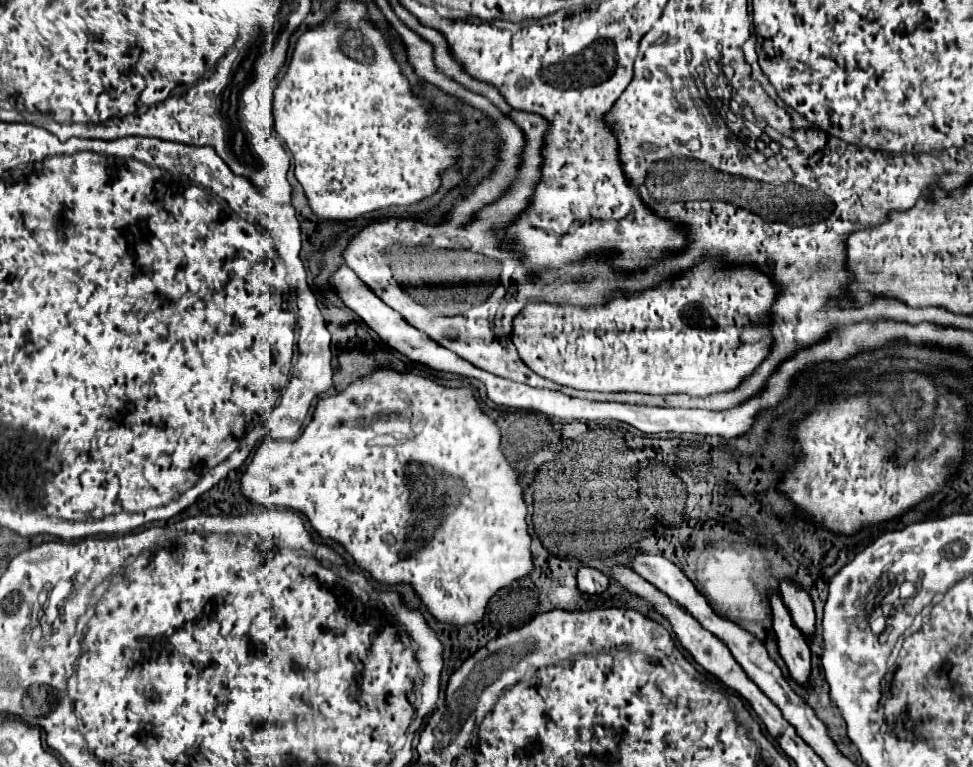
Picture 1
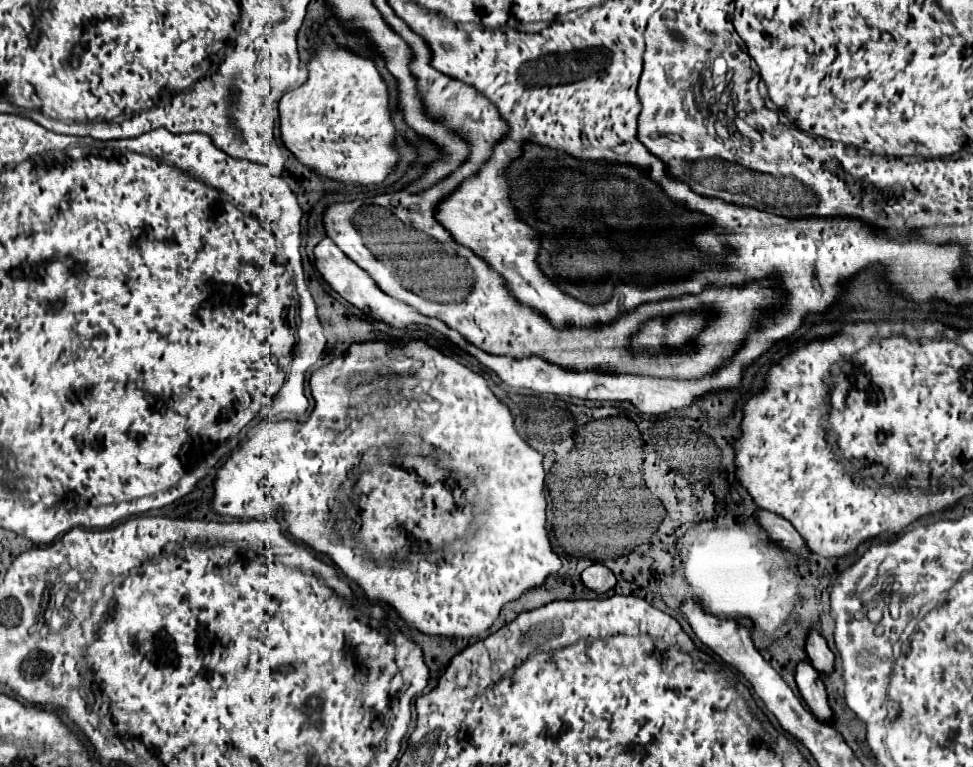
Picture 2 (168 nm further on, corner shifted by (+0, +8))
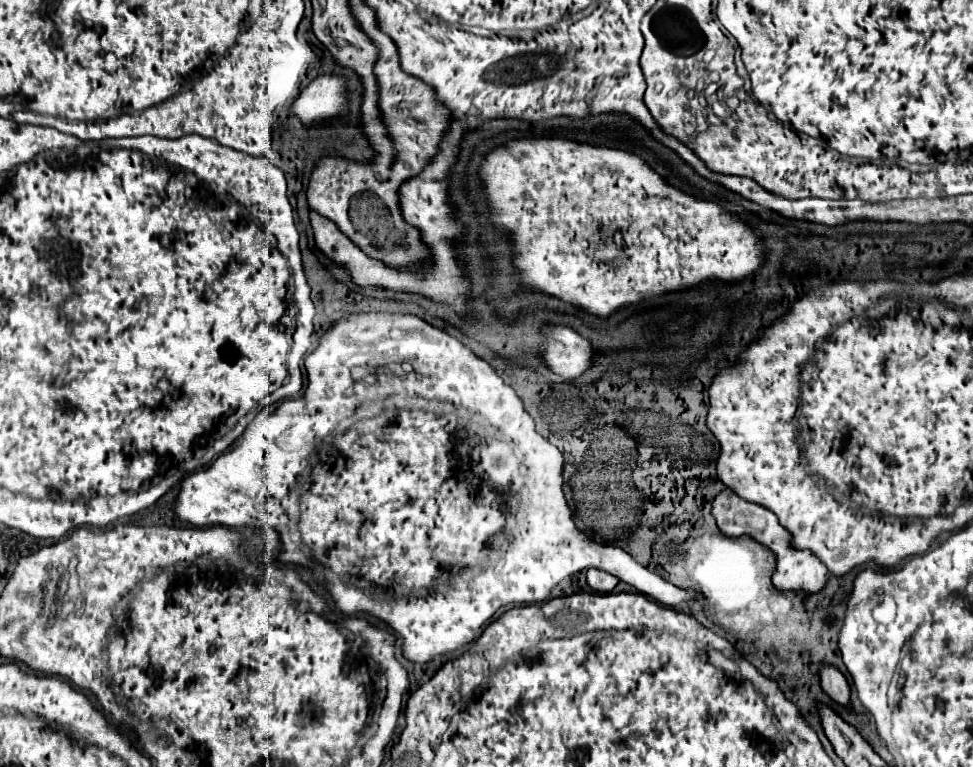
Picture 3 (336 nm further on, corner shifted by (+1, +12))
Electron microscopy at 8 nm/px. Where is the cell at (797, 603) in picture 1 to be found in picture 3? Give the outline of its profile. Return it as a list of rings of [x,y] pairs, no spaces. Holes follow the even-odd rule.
[[[825,666],[821,670],[821,688],[833,702],[837,702],[841,706],[847,706],[851,702],[849,700],[849,684],[847,684],[845,676],[833,666]]]

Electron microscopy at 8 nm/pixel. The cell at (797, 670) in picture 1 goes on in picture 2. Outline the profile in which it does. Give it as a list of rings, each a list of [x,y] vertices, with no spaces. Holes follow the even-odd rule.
[[[800,660],[796,664],[796,684],[800,688],[800,696],[808,704],[808,708],[822,720],[830,722],[832,712],[826,700],[826,690],[820,680],[820,674],[814,670],[814,666],[808,660]]]

